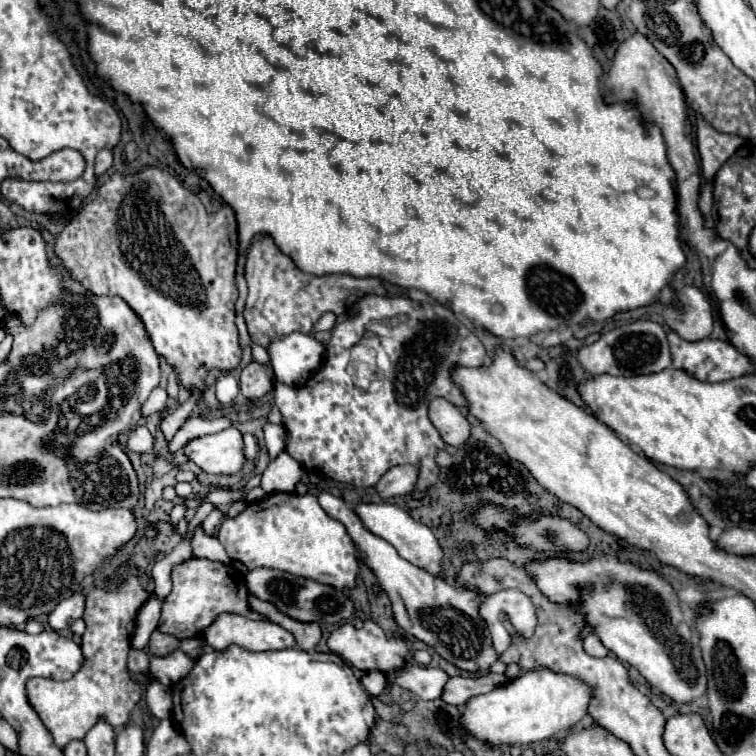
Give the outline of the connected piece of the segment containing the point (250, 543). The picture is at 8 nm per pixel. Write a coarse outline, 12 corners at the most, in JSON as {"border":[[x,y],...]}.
{"border":[[313,494],[223,520],[247,568],[353,588],[357,548]]}

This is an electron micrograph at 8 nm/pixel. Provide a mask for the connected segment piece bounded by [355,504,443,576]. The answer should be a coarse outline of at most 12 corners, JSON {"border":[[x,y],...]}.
{"border":[[393,504],[355,512],[401,558],[443,576],[443,548],[425,524]]}

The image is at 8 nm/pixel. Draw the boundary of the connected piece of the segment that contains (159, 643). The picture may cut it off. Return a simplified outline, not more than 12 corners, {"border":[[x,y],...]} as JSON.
{"border":[[159,630],[151,634],[151,656],[169,656],[179,648],[175,636]]}

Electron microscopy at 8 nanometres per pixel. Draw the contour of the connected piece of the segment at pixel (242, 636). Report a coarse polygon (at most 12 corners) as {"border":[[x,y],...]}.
{"border":[[223,614],[203,632],[225,650],[285,650],[295,636],[269,620]]}

